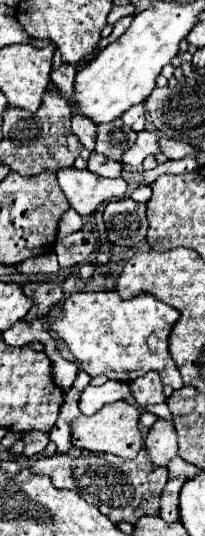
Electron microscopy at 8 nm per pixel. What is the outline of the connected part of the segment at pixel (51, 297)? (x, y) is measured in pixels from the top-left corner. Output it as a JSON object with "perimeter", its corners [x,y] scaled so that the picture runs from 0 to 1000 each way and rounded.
{"perimeter":[[[127,526],[107,537],[127,552],[156,552],[176,560],[176,571],[146,575],[127,597],[224,590],[254,578],[254,571],[283,567],[312,552],[302,534],[283,526]]]}

